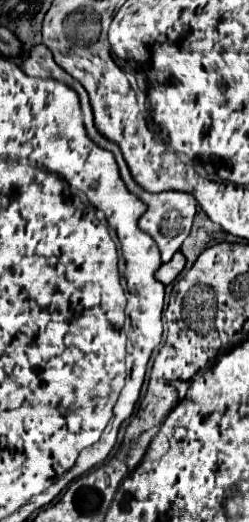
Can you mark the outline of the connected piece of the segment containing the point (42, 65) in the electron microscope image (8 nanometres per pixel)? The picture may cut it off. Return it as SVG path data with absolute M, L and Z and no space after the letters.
M35 45L31 51L29 51L29 57L25 59L23 63L23 71L31 77L53 77L57 81L63 81L67 83L71 89L77 89L77 87L83 87L79 81L75 81L67 71L63 71L55 61L53 61L53 55L51 51L45 47L45 45Z

